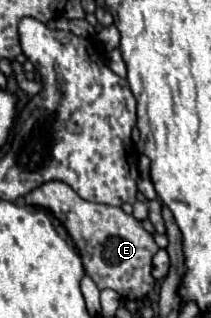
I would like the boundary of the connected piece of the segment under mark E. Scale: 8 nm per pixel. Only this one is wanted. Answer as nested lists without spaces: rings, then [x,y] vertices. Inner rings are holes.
[[[48,181],[36,187],[24,197],[24,201],[26,205],[52,211],[52,215],[62,221],[80,251],[86,275],[98,285],[98,289],[114,289],[124,301],[136,301],[144,299],[154,287],[154,277],[150,271],[158,245],[154,237],[142,229],[140,221],[126,215],[120,207],[90,203],[62,181]]]

